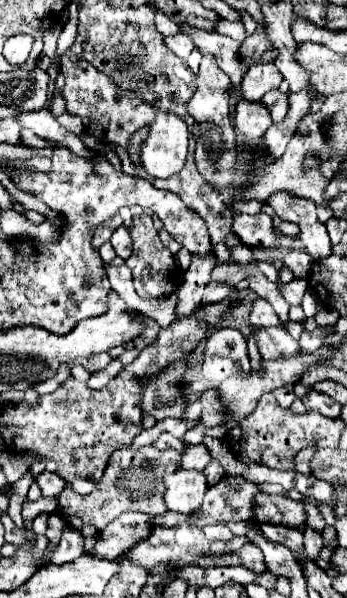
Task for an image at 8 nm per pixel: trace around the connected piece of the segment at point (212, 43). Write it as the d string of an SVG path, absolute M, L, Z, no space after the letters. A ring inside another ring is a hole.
M178 24L178 26L180 26L180 32L192 40L196 50L200 50L202 54L216 56L218 68L230 76L234 86L240 84L240 76L248 70L248 66L244 66L240 60L240 42L236 42L228 36L216 34L216 32L198 30L190 24Z

